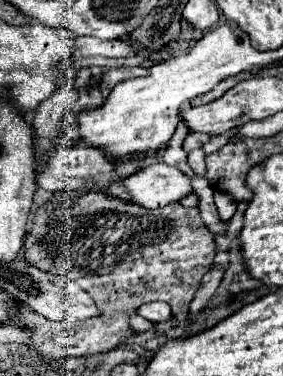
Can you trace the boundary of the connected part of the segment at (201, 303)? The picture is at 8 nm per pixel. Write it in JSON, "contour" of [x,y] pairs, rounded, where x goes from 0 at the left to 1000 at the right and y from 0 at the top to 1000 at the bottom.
{"contour":[[[746,713],[746,718],[717,734],[710,761],[703,761],[696,782],[689,782],[689,798],[675,803],[675,830],[668,830],[668,840],[689,840],[689,835],[703,835],[703,830],[724,819],[724,809],[739,803],[739,793],[760,782],[760,771],[767,771],[767,761],[774,761],[774,750],[781,750],[781,739],[788,739],[788,723],[795,723],[795,718]]]}

